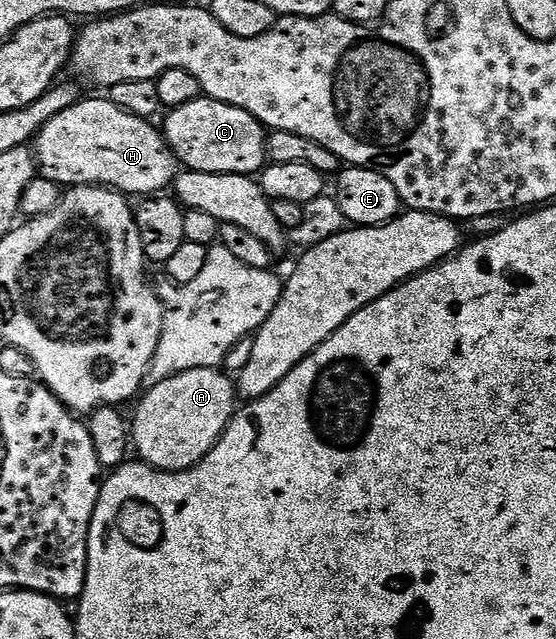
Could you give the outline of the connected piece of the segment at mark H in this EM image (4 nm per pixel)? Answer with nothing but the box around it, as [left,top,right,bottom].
[33,96,181,195]

